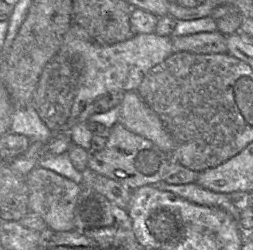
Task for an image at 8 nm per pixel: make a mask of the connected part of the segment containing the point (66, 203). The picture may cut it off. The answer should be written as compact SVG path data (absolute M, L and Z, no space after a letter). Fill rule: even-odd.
M37 166L25 177L28 188L28 210L38 214L54 231L73 231L74 212L82 186L56 172Z

